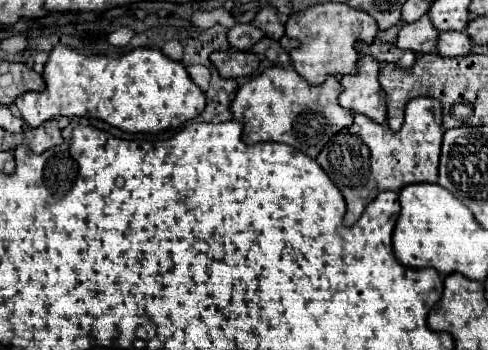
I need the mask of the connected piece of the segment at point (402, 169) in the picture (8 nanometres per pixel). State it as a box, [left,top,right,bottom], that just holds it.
[317,96,443,226]

